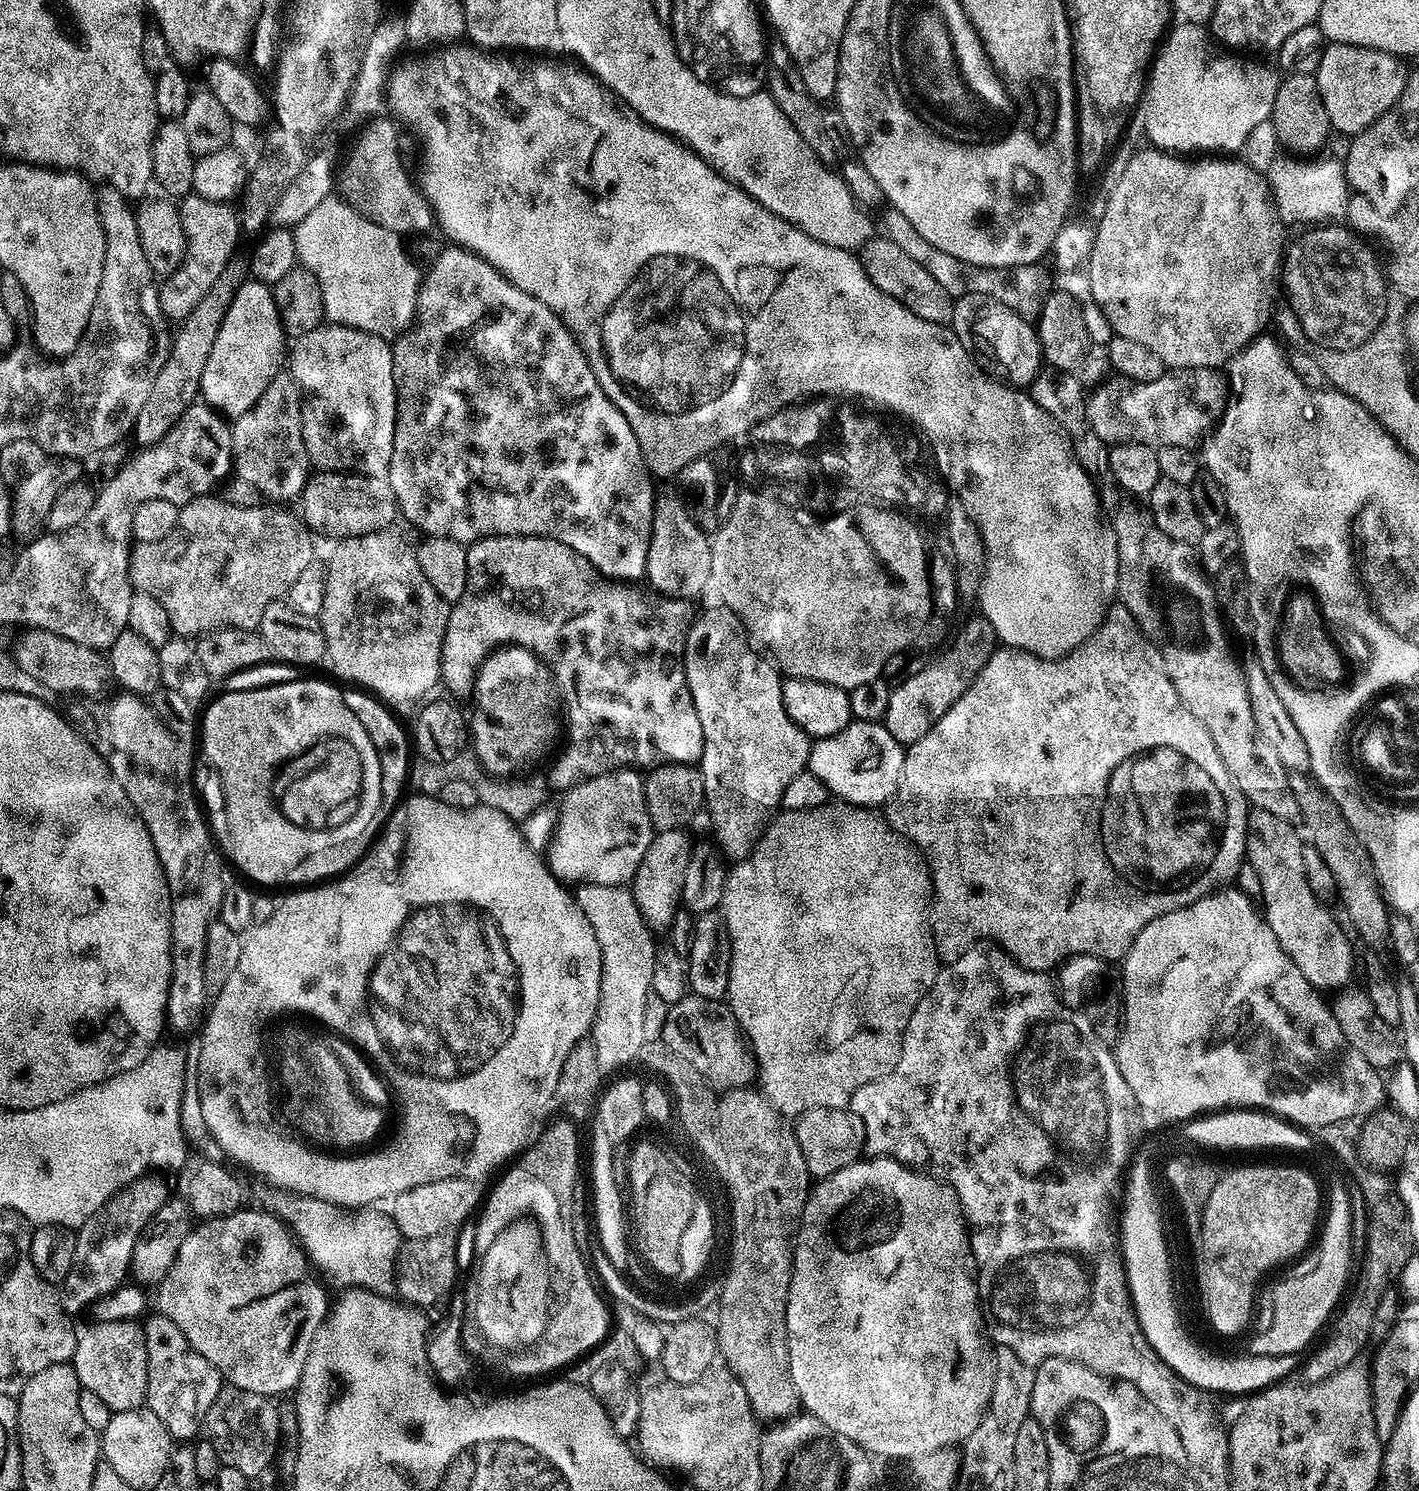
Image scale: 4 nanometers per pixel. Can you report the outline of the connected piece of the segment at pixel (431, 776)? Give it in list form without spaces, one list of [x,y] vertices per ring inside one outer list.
[[[468,748],[460,751],[447,762],[426,763],[421,760],[415,761],[412,771],[409,773],[409,781],[413,789],[421,795],[439,795],[443,785],[453,779],[470,782],[470,786],[473,786],[474,790],[477,791],[483,807],[498,810],[499,813],[506,814],[511,820],[517,822],[525,820],[534,809],[543,807],[549,801],[547,798],[548,792],[550,793],[550,780],[545,773],[544,775],[538,774],[524,782],[520,781],[524,780],[520,778],[514,781],[502,781],[497,777],[490,777],[481,766],[475,752]]]

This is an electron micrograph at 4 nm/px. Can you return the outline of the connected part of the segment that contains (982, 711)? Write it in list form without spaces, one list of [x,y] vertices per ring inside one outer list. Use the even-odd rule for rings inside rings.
[[[1113,602],[1108,605],[1104,614],[1104,621],[1101,622],[1094,635],[1089,640],[1082,641],[1074,651],[1067,652],[1064,656],[1058,657],[1057,660],[1044,660],[1041,656],[1023,652],[1020,648],[997,647],[992,657],[986,662],[986,666],[982,666],[982,670],[978,670],[978,674],[966,690],[966,694],[962,694],[962,698],[958,698],[958,702],[954,702],[954,706],[950,706],[950,710],[946,710],[946,714],[942,714],[942,718],[938,718],[938,722],[925,736],[918,738],[918,742],[907,745],[902,774],[896,787],[895,797],[887,805],[886,819],[888,825],[898,835],[903,836],[923,856],[925,864],[928,865],[928,873],[932,875],[933,901],[930,905],[930,923],[937,961],[956,960],[967,948],[979,945],[981,942],[991,942],[993,945],[1003,948],[1023,968],[1047,973],[1048,968],[1053,967],[1052,969],[1055,969],[1070,956],[1096,956],[1105,962],[1123,961],[1124,955],[1130,950],[1130,946],[1134,942],[1134,938],[1138,938],[1140,931],[1151,920],[1162,914],[1170,914],[1174,910],[1190,906],[1201,900],[1202,897],[1217,891],[1221,886],[1235,881],[1240,864],[1246,860],[1249,811],[1248,799],[1244,797],[1242,790],[1238,790],[1238,786],[1234,786],[1234,778],[1230,778],[1230,770],[1226,770],[1226,762],[1222,762],[1222,754],[1218,754],[1218,746],[1214,746],[1214,738],[1210,738],[1210,734],[1206,734],[1206,726],[1202,726],[1202,722],[1198,722],[1198,718],[1194,718],[1194,714],[1190,714],[1190,710],[1186,710],[1186,706],[1181,704],[1166,670],[1160,662],[1159,655],[1148,643],[1148,638],[1138,626],[1134,614],[1130,614],[1130,610],[1126,610],[1124,604]]]

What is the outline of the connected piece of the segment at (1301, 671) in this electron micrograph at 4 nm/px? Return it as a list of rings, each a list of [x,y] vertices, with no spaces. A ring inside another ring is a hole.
[[[1296,594],[1286,604],[1277,627],[1277,656],[1281,667],[1295,679],[1310,678],[1309,681],[1326,686],[1339,685],[1347,677],[1347,663],[1328,636],[1319,603],[1313,595],[1306,594]]]

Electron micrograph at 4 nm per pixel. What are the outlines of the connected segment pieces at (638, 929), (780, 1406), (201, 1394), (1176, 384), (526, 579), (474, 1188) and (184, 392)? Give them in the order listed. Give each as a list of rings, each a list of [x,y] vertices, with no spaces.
[[[580,884],[574,895],[578,906],[590,918],[590,926],[594,926],[594,938],[598,938],[598,946],[602,950],[602,982],[598,994],[598,1010],[592,1023],[590,1039],[596,1048],[596,1066],[601,1073],[608,1074],[615,1068],[624,1068],[643,1048],[646,1041],[642,1038],[644,1014],[646,1014],[646,998],[652,992],[652,979],[656,969],[658,947],[653,929],[648,927],[638,910],[638,902],[634,902],[631,887],[623,884],[602,886],[601,884]]]
[[[748,1086],[729,1088],[719,1097],[717,1102],[716,1132],[718,1135],[724,1132],[724,1152],[728,1152],[728,1184],[732,1184],[732,1194],[728,1199],[736,1196],[736,1232],[740,1232],[740,1240],[736,1240],[736,1272],[732,1272],[732,1281],[728,1282],[727,1291],[722,1291],[718,1297],[720,1313],[717,1314],[716,1320],[714,1319],[714,1327],[719,1359],[727,1364],[728,1369],[738,1378],[738,1382],[742,1382],[753,1414],[761,1421],[768,1420],[764,1422],[778,1422],[793,1415],[801,1407],[800,1397],[796,1395],[796,1388],[792,1385],[792,1379],[788,1373],[788,1341],[784,1331],[784,1306],[788,1302],[788,1287],[792,1277],[792,1249],[794,1247],[792,1239],[797,1231],[800,1216],[804,1213],[804,1203],[808,1200],[810,1177],[806,1158],[802,1158],[802,1150],[798,1146],[795,1127],[763,1094],[756,1090],[751,1092],[750,1089],[751,1087]]]
[[[159,1314],[150,1316],[142,1324],[146,1348],[146,1407],[156,1415],[158,1422],[162,1422],[162,1426],[166,1426],[173,1441],[195,1441],[206,1410],[210,1410],[210,1402],[214,1402],[220,1393],[220,1371],[210,1366],[210,1362],[206,1362],[206,1358],[202,1358],[202,1354],[198,1354],[190,1342],[186,1342],[186,1334],[182,1334],[182,1330],[178,1330],[170,1318]]]
[[[1214,368],[1168,370],[1154,382],[1134,382],[1118,375],[1111,379],[1100,382],[1105,384],[1098,385],[1093,392],[1091,389],[1086,396],[1088,421],[1106,446],[1145,444],[1154,449],[1162,446],[1195,449],[1220,419],[1230,396],[1225,377]]]
[[[489,536],[481,538],[468,548],[468,581],[462,598],[451,605],[448,625],[446,626],[444,641],[441,646],[440,680],[452,692],[467,693],[475,679],[476,670],[480,667],[489,652],[501,646],[521,646],[531,648],[545,664],[552,670],[557,683],[560,685],[563,701],[567,704],[571,700],[604,700],[604,720],[610,726],[608,746],[614,750],[612,754],[622,758],[629,766],[640,770],[651,770],[658,764],[696,764],[702,754],[704,739],[702,738],[702,722],[698,722],[698,710],[694,710],[694,702],[690,698],[688,683],[684,677],[684,643],[688,637],[689,601],[684,598],[672,598],[668,603],[668,616],[652,616],[656,608],[639,592],[639,587],[627,586],[613,582],[600,575],[600,572],[582,554],[570,550],[557,540],[549,540],[546,536]]]
[[[442,1178],[431,1180],[422,1186],[414,1186],[402,1194],[392,1197],[390,1215],[397,1223],[397,1230],[404,1240],[431,1238],[433,1234],[442,1234],[459,1229],[464,1221],[481,1207],[481,1185],[466,1178]]]
[[[196,306],[191,314],[181,321],[177,334],[175,331],[171,339],[168,358],[162,370],[158,372],[154,386],[150,388],[149,397],[136,419],[132,438],[135,438],[137,447],[145,448],[157,444],[174,427],[186,409],[197,401],[202,373],[223,320],[212,318],[210,314],[206,314],[206,310]]]

